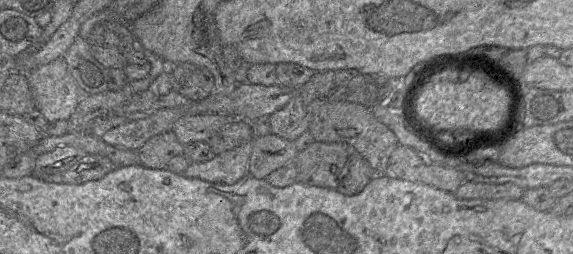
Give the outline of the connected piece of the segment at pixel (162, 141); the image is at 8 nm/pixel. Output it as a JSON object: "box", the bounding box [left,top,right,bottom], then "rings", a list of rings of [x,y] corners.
{"box":[139,130,184,169],"rings":[[[170,130],[149,139],[139,150],[139,165],[150,169],[165,169],[169,161],[182,155],[184,146]]]}

